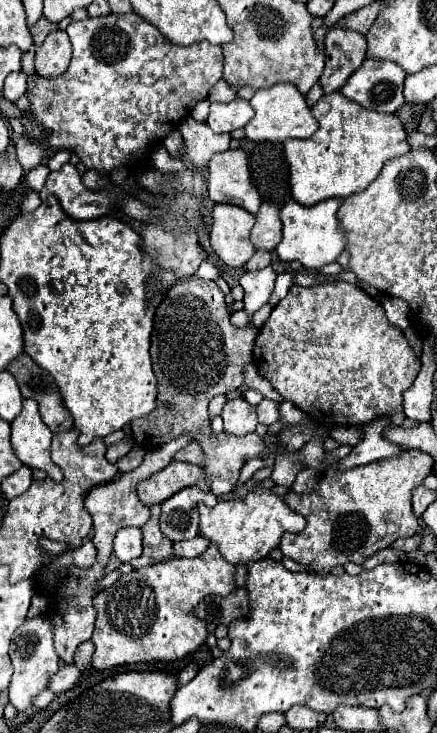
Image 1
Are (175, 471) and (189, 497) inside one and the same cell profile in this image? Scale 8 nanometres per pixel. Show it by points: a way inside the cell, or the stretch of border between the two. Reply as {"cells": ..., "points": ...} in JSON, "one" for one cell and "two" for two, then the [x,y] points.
{"cells":"two","points":[[161,505],[174,496],[176,492],[180,492],[180,490],[190,486],[197,486],[206,492],[210,491]]}

